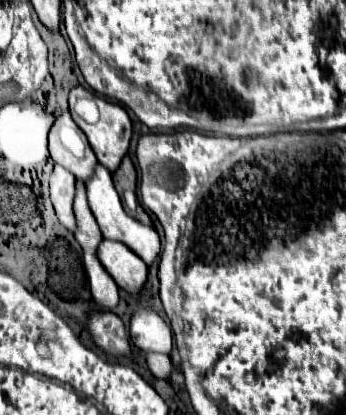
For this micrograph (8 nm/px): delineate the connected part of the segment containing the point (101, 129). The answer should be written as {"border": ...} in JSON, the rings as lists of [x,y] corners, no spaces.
{"border":[[[82,85],[72,87],[72,91],[70,91],[70,111],[72,111],[78,127],[86,133],[98,161],[104,163],[104,167],[108,167],[108,171],[114,171],[120,165],[122,157],[126,155],[128,145],[130,145],[130,137],[132,137],[132,123],[130,123],[128,113],[122,107],[118,107],[116,103],[110,103],[110,101],[98,97],[96,93],[84,89]]]}

